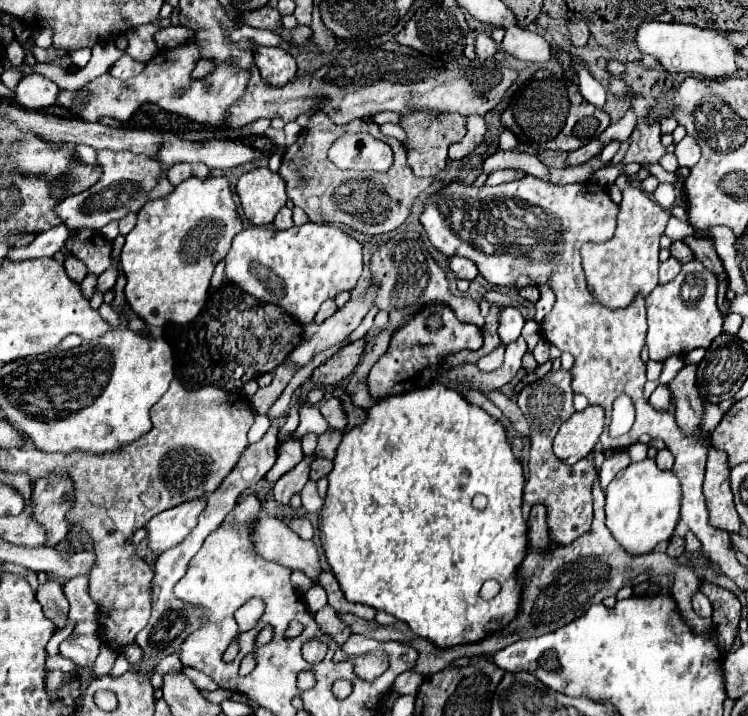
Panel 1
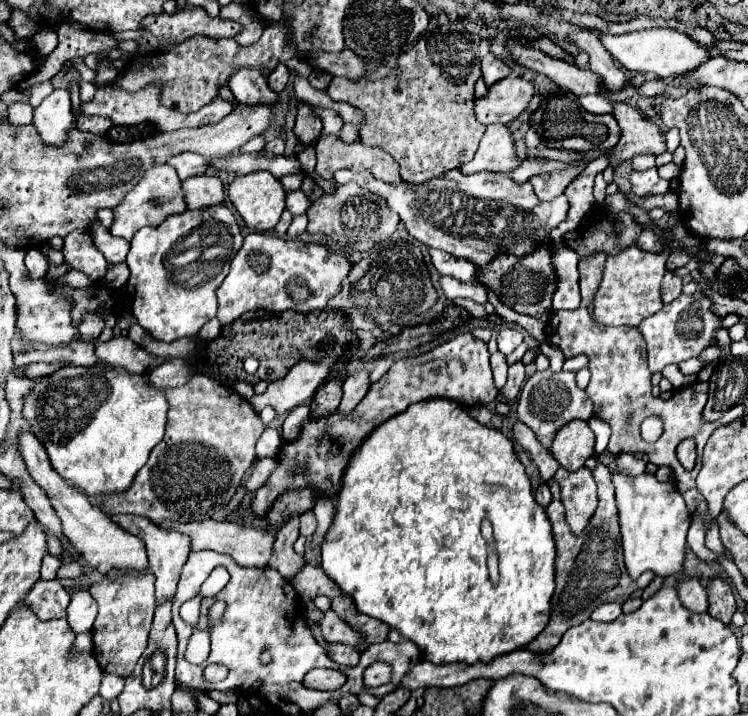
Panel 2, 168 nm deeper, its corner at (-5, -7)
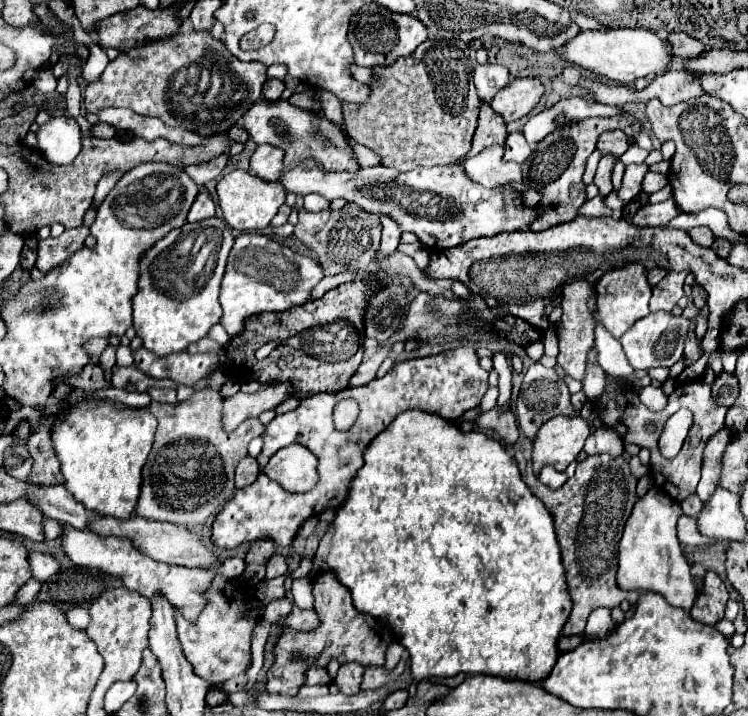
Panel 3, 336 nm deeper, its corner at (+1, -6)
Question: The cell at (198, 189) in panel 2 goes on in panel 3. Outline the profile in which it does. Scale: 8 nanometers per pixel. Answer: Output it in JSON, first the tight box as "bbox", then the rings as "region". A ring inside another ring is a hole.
{"bbox":[187,189,215,223],"region":[[[201,189],[201,193],[197,195],[197,199],[195,199],[195,203],[189,211],[187,221],[195,223],[195,221],[201,221],[201,219],[209,219],[209,217],[215,217],[215,203],[211,201],[209,193],[205,189]]]}

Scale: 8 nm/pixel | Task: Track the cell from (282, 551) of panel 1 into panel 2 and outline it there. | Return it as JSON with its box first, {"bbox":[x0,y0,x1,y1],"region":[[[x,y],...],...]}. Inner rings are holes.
{"bbox":[161,520,275,568],"region":[[[203,520],[203,522],[189,522],[189,524],[177,524],[177,522],[163,522],[161,526],[173,526],[175,530],[191,536],[191,550],[213,550],[221,554],[233,556],[233,560],[239,566],[247,568],[267,568],[273,554],[275,554],[275,536],[269,530],[259,530],[245,526],[241,522],[229,522],[229,520]]]}

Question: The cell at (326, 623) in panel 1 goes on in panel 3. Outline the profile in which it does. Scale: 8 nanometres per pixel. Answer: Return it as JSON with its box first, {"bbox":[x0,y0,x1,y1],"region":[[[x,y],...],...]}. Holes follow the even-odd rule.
{"bbox":[335,663,363,697],"region":[[[351,663],[349,667],[339,667],[335,683],[339,685],[341,693],[351,697],[361,691],[361,681],[363,681],[363,667],[357,667],[357,663]]]}

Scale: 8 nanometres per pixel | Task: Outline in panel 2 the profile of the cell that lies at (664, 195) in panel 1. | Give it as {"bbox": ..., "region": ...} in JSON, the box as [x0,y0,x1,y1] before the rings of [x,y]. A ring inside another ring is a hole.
{"bbox":[629,168,671,196],"region":[[[657,168],[645,170],[645,172],[633,172],[629,176],[633,184],[633,194],[635,196],[647,196],[647,194],[667,194],[671,192],[671,182],[659,178]]]}

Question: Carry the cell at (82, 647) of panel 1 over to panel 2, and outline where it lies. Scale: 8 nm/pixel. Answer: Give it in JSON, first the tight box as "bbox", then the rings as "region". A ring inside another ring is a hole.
{"bbox":[101,672,123,700],"region":[[[101,672],[101,698],[103,700],[113,700],[115,696],[119,696],[119,692],[123,690],[123,678],[115,676],[115,674],[109,674],[109,672]]]}

